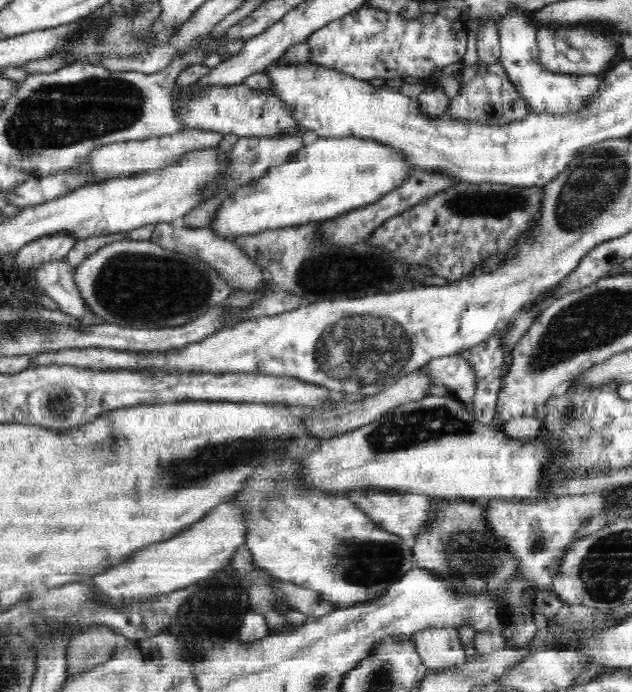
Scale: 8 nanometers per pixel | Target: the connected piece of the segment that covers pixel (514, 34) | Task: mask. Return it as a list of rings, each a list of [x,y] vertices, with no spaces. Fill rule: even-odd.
[[[510,10],[497,24],[501,44],[500,63],[518,95],[529,105],[532,113],[564,113],[584,108],[585,102],[600,86],[599,75],[576,76],[554,73],[545,69],[539,60],[536,40],[537,25],[529,12]]]

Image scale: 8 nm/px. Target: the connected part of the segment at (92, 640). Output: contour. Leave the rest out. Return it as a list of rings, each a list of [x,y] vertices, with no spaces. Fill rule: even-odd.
[[[90,626],[72,635],[67,644],[68,676],[90,671],[106,662],[115,652],[118,634],[107,626]]]

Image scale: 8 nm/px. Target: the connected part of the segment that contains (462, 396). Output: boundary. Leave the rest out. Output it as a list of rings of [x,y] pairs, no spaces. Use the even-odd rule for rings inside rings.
[[[458,354],[433,358],[420,369],[453,392],[454,398],[470,406],[475,391],[475,374],[465,358]]]

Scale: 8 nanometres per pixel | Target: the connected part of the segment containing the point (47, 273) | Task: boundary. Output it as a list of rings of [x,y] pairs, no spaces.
[[[60,258],[40,264],[34,278],[44,294],[58,303],[58,310],[76,318],[86,318],[90,316],[90,309],[82,301],[72,274],[72,266],[69,266],[64,258]]]

